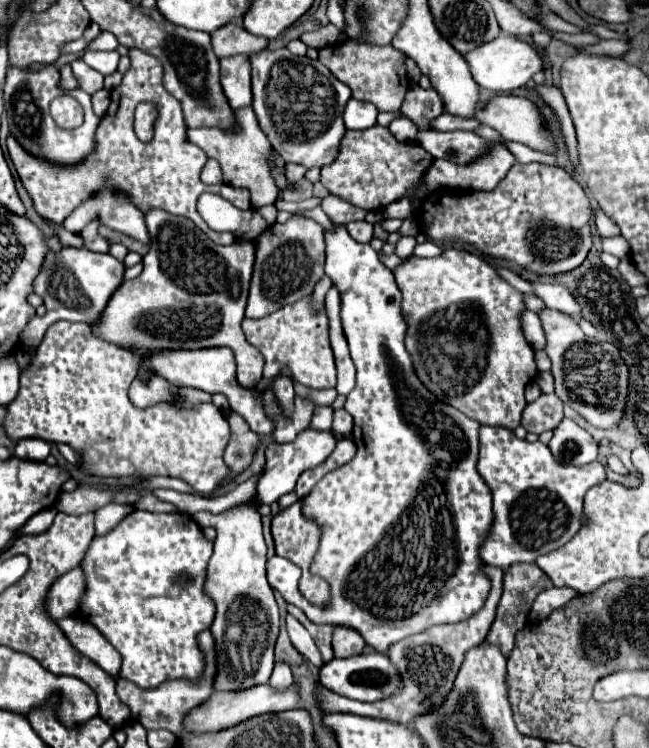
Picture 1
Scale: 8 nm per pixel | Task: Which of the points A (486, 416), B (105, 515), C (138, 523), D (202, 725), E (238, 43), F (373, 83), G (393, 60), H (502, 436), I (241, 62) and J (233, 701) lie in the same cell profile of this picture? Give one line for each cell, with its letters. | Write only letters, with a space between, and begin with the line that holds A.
A
B
C
D J
E
F G
H
I

